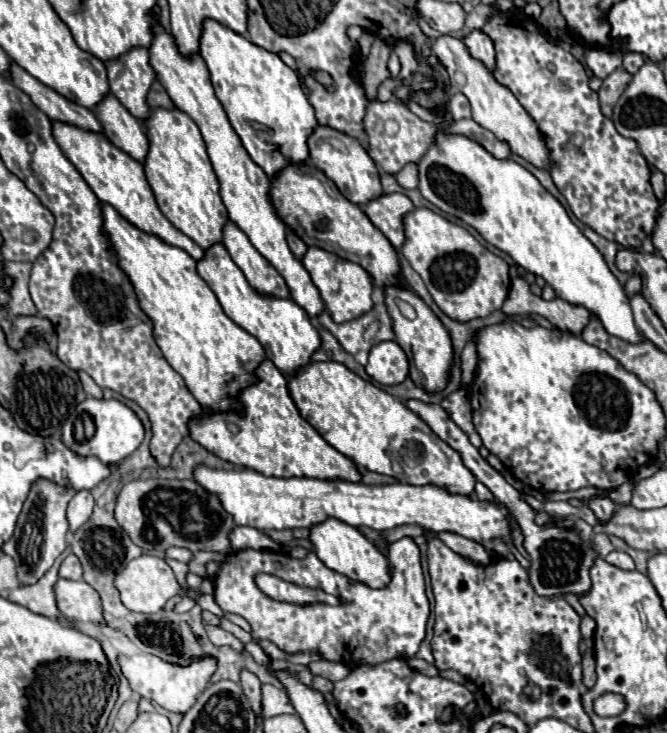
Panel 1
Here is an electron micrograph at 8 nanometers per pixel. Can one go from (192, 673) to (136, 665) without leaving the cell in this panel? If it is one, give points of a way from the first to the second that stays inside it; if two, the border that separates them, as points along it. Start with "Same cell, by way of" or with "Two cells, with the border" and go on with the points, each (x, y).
Same cell, by way of (164, 671)

